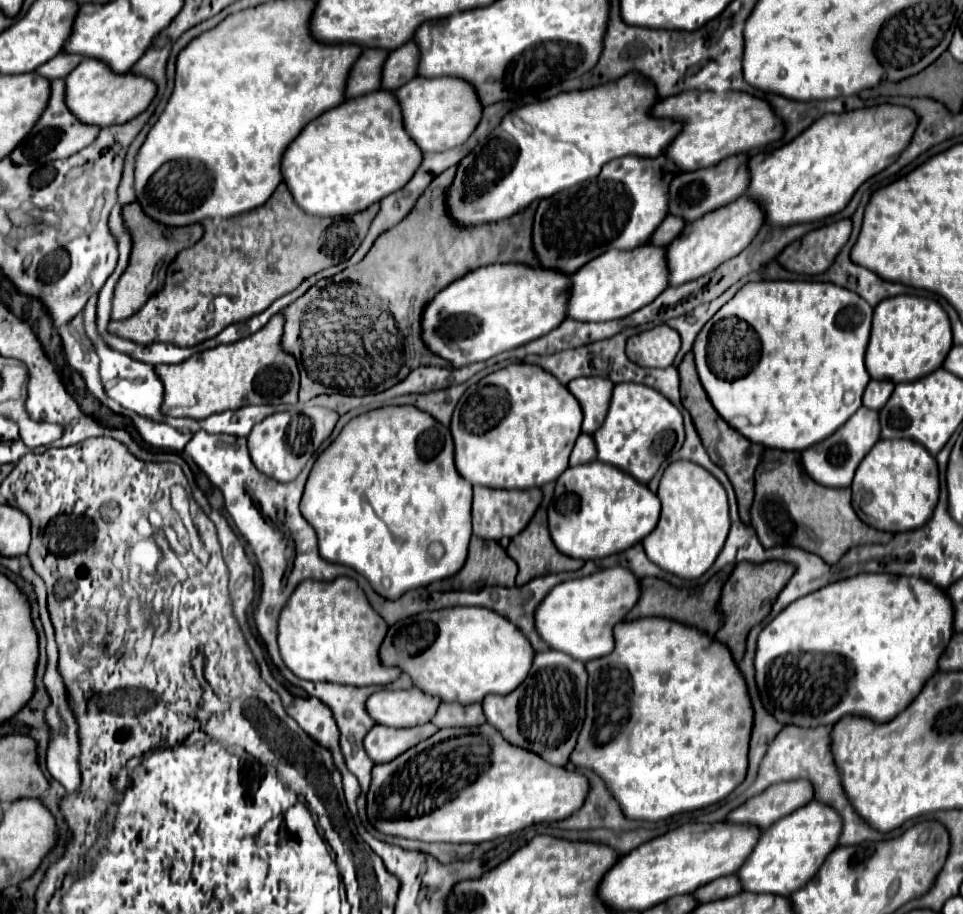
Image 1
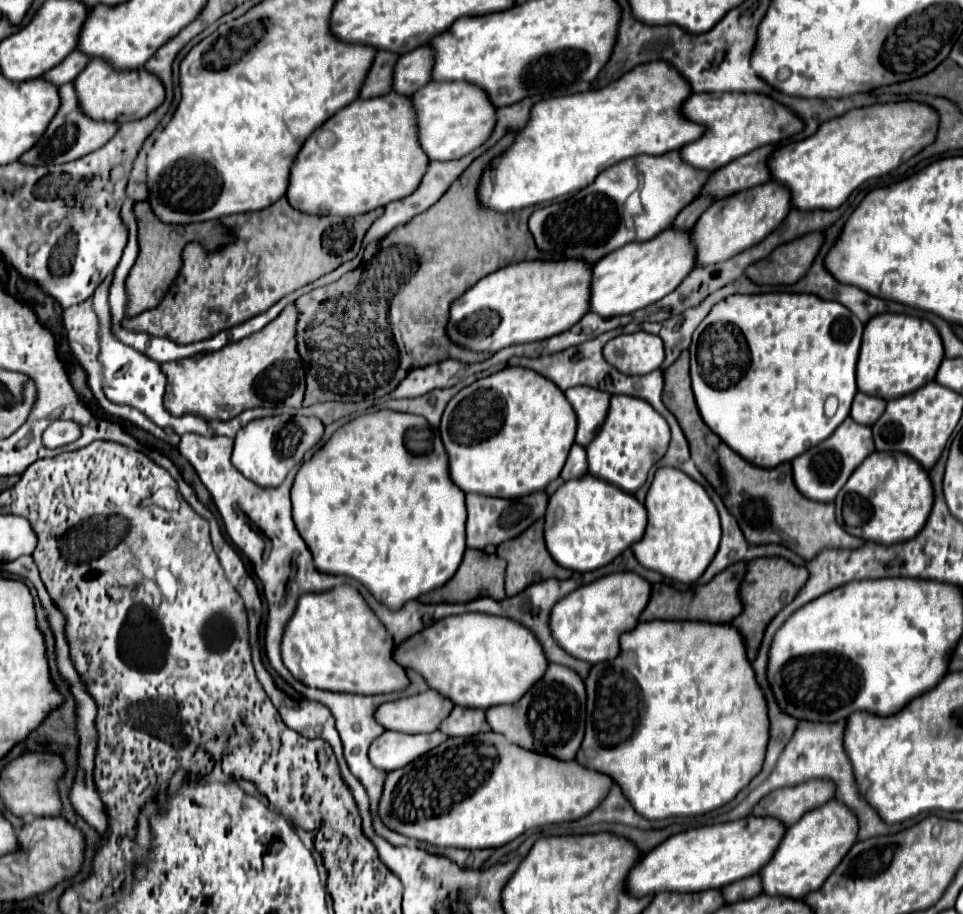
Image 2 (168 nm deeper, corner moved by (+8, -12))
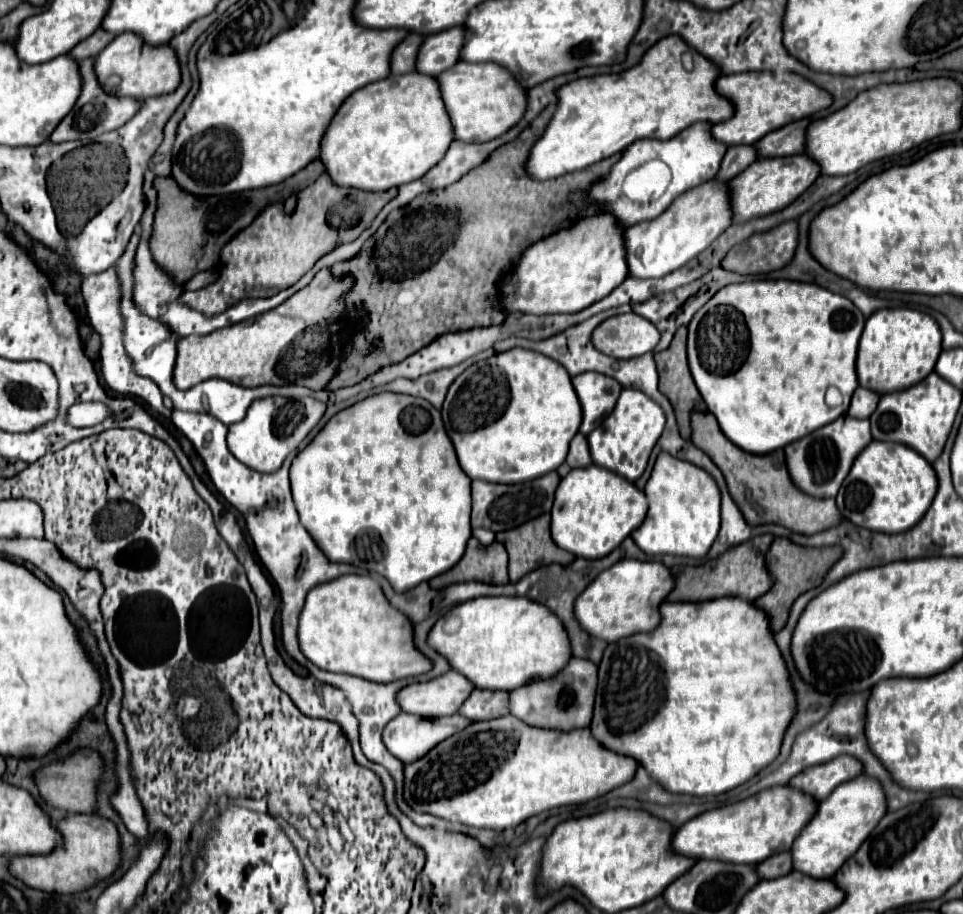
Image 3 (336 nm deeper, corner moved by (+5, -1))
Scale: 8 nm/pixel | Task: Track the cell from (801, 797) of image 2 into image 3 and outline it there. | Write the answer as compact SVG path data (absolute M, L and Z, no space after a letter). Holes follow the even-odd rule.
M839 756L839 758L833 758L831 762L803 770L803 774L797 774L795 778L791 778L787 786L813 796L815 802L821 802L839 784L851 778L857 778L861 772L863 772L863 766L859 764L859 760L851 756Z

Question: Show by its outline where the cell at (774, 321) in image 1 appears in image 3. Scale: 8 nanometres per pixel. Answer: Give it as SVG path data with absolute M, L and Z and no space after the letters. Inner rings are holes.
M755 280L755 282L743 282L743 284L731 284L719 290L691 320L689 324L689 368L693 374L693 380L709 408L709 412L717 418L723 434L739 448L751 454L769 454L773 450L785 448L787 444L795 442L797 438L803 438L827 424L831 424L835 418L847 414L847 406L851 402L851 394L859 386L857 382L857 372L855 372L855 360L857 360L857 348L859 348L859 338L865 326L865 316L861 310L851 304L847 298L841 294L823 290L817 284L807 284L807 282L793 282L793 280ZM829 386L837 386L843 394L843 404L837 408L829 408L825 404L825 390Z

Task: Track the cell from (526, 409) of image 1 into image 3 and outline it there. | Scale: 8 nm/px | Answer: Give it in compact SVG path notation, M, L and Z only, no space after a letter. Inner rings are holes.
M525 348L499 352L483 362L469 366L449 386L441 414L463 472L471 480L477 478L503 484L527 482L531 478L539 478L551 470L557 470L565 462L569 442L581 426L581 404L567 370L559 366L559 362Z

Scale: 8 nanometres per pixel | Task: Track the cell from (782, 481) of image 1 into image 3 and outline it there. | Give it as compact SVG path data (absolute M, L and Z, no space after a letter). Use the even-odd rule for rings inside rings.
M693 414L693 444L699 446L723 472L727 488L735 504L739 506L741 514L745 516L747 524L761 526L761 524L779 524L785 528L791 528L797 534L811 536L819 530L837 526L843 516L839 514L833 498L811 498L809 494L803 494L789 478L787 466L785 466L785 454L783 450L775 450L765 456L747 454L721 432L717 420L713 414Z

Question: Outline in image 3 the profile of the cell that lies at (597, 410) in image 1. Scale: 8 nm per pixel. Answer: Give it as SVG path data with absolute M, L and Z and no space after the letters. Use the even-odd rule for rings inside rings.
M583 372L573 378L573 388L583 408L583 422L579 432L589 434L613 410L621 386L613 378L599 372Z

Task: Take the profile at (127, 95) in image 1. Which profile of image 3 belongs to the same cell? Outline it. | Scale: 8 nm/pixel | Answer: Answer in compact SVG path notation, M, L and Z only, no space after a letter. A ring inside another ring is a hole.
M119 34L115 36L97 56L95 56L95 76L99 80L99 86L119 98L135 98L143 102L151 96L169 94L175 90L181 82L179 62L175 52L165 46L147 46L141 38L135 34Z

